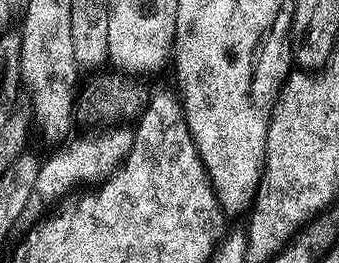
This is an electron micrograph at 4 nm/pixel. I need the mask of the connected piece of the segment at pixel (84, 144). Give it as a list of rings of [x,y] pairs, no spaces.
[[[116,125],[100,130],[96,139],[72,138],[62,144],[56,155],[43,159],[39,164],[35,195],[43,203],[55,203],[63,199],[74,187],[83,187],[86,183],[98,185],[104,179],[111,178],[119,170],[123,159],[133,149],[135,144],[135,127],[131,125]]]

